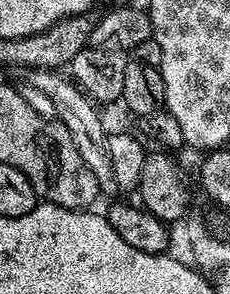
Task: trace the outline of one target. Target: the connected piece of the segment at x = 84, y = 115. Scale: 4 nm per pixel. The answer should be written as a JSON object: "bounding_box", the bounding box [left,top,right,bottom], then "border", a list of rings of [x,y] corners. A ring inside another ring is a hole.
{"bounding_box":[22,67,121,196],"border":[[[29,67],[22,72],[22,75],[24,81],[37,94],[44,95],[51,102],[51,107],[55,110],[53,112],[54,118],[63,123],[65,129],[69,129],[69,133],[77,145],[77,151],[81,153],[81,157],[89,165],[93,177],[97,177],[100,192],[104,196],[120,194],[121,188],[113,171],[113,161],[109,159],[109,153],[107,152],[109,132],[105,126],[105,119],[101,111],[99,115],[98,110],[100,108],[96,106],[87,91],[70,78],[68,78],[69,80],[65,79],[58,70],[49,67]]]}

